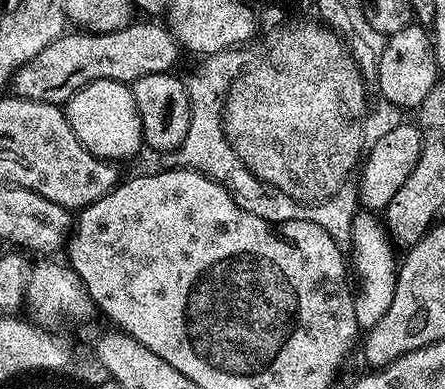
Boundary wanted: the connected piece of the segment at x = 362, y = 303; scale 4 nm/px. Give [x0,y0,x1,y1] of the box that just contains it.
[349,212,397,330]

